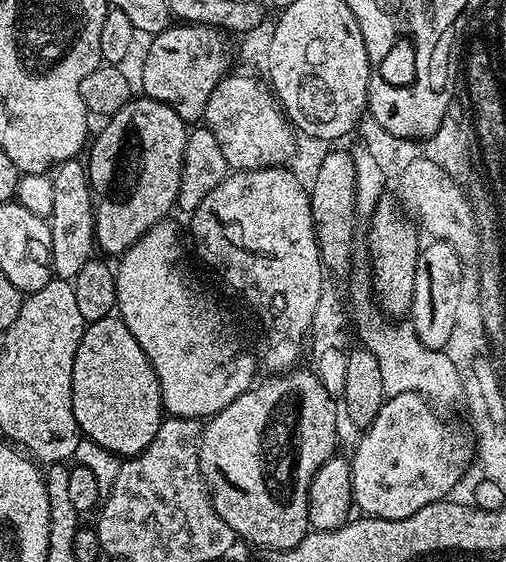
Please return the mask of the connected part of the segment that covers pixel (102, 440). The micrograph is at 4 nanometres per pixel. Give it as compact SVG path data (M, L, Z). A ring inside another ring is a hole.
M119 316L86 325L71 372L71 404L82 435L122 459L142 454L163 420L161 385L151 360Z

